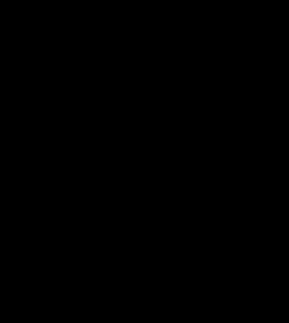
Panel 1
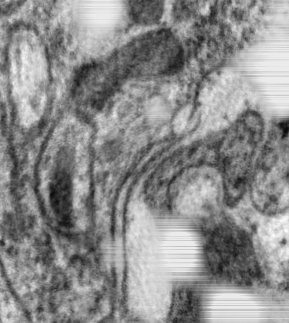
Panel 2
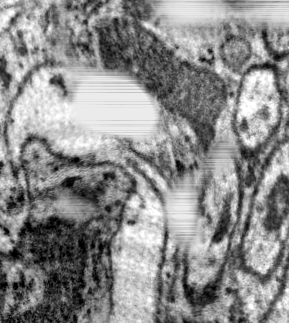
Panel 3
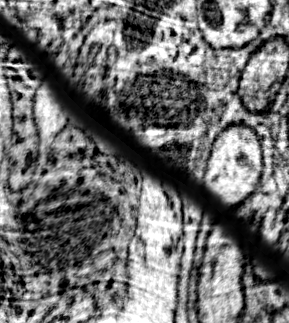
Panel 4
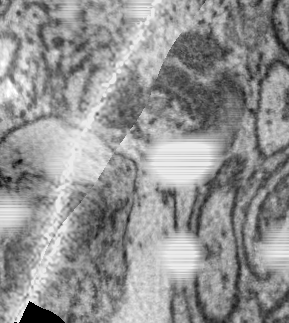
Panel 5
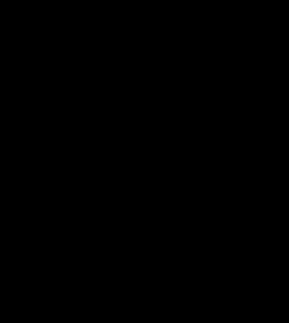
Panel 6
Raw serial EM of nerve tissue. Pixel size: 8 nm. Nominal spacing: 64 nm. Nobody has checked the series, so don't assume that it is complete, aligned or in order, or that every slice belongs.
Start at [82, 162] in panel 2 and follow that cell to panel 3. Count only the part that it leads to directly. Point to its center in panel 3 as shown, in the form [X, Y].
[219, 214]

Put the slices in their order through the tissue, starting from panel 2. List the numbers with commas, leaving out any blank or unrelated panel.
2, 3, 5, 4

